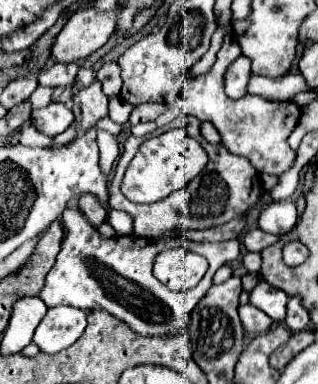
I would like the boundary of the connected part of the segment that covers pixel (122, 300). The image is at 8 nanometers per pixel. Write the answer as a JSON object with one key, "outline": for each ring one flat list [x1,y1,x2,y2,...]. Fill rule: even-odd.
{"outline":[[71,205,63,213,63,225,65,225,65,241,57,255,55,265,45,277,45,287,41,289,39,297,47,303,47,307,71,305,85,311,103,309,113,317,125,321,135,333,145,337,177,335,177,331,189,323,189,315,199,303,199,299,213,285,215,271,221,265,231,263,239,257,237,239,221,241,221,243,191,243,187,239,149,241,143,237,139,239,139,237,126,235,115,236,107,241,99,237,97,229,87,223,87,219,81,215,81,211,75,205],[175,247,187,247,189,251,195,251,209,261,209,271,201,281,199,291,173,293,173,291,167,291,167,287,153,277,151,269,155,263,155,257,161,251,175,249]]}

